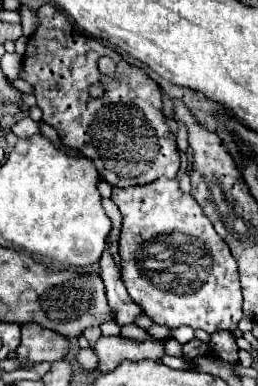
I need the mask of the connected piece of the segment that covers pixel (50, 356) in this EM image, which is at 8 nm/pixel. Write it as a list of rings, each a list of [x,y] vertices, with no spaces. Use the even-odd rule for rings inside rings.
[[[31,322],[21,326],[21,346],[17,348],[19,364],[39,364],[63,360],[69,352],[69,340]]]

